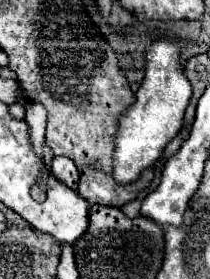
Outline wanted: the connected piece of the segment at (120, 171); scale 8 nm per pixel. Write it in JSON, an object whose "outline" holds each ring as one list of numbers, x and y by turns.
{"outline":[[170,40,152,42,146,52,146,78,136,92,136,102,122,114,114,148,114,178,118,184,134,182,140,172,156,162,164,146,182,128,184,110,190,102,192,88,180,66,180,46]]}

